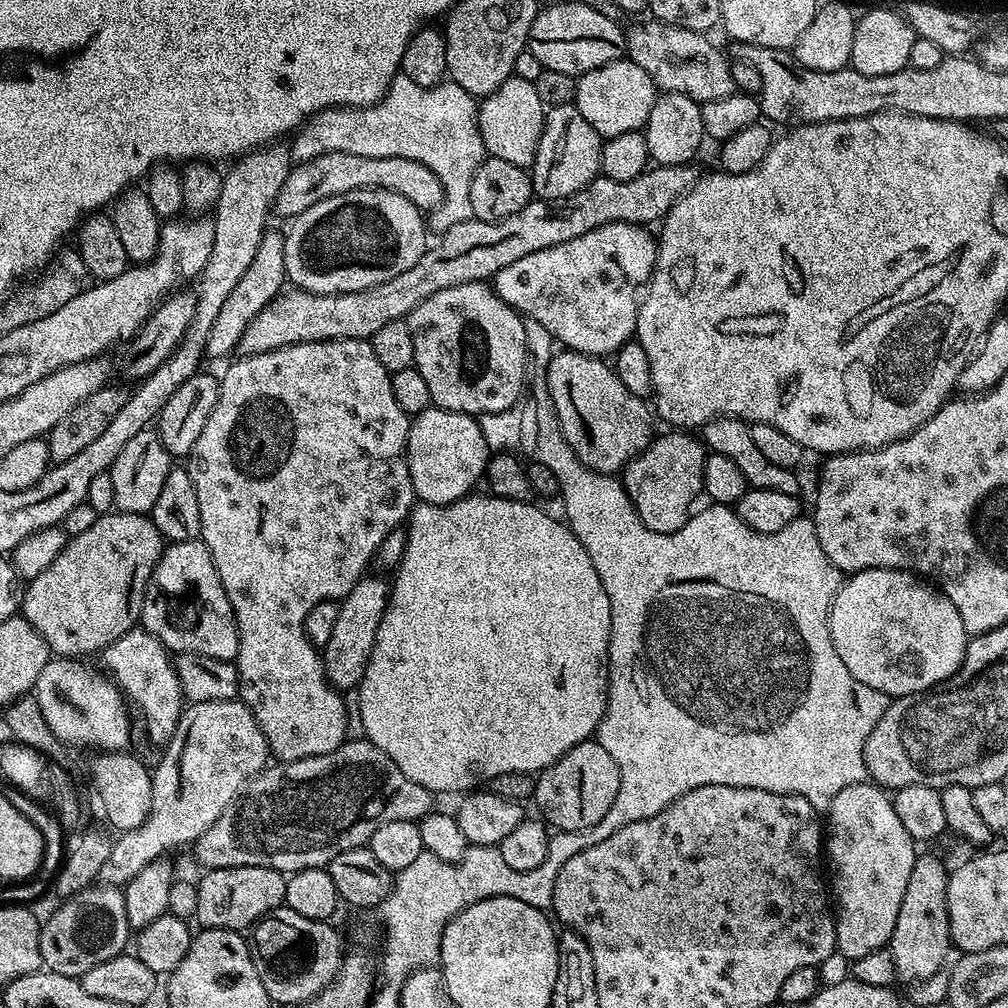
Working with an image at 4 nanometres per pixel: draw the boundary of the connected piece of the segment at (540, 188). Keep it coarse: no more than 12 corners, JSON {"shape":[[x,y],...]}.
{"shape":[[575,103],[548,108],[533,193],[561,200],[601,175],[604,140]]}

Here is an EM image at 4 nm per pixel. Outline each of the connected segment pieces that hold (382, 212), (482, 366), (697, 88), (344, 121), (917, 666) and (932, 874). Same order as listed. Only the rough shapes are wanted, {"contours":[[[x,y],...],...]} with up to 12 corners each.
{"contours":[[[363,188],[298,214],[287,279],[357,292],[410,270],[426,220]],[[475,280],[406,319],[435,407],[479,418],[525,389],[520,313]],[[655,18],[626,56],[661,93],[703,102],[736,91],[705,33]],[[397,74],[369,108],[328,108],[291,137],[324,152],[401,156],[438,174],[430,228],[473,219],[486,158],[477,97]],[[903,568],[851,573],[834,650],[889,698],[943,685],[970,639]],[[917,855],[890,941],[901,985],[953,947],[945,861]]]}

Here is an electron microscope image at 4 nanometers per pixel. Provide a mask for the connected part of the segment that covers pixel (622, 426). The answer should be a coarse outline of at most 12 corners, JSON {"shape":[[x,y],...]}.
{"shape":[[557,351],[552,399],[566,442],[619,473],[654,438],[654,416],[615,367]]}

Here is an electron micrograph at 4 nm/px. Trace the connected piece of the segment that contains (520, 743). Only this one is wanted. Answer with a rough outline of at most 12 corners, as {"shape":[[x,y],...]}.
{"shape":[[413,507],[358,685],[410,782],[539,774],[608,705],[563,519]]}

